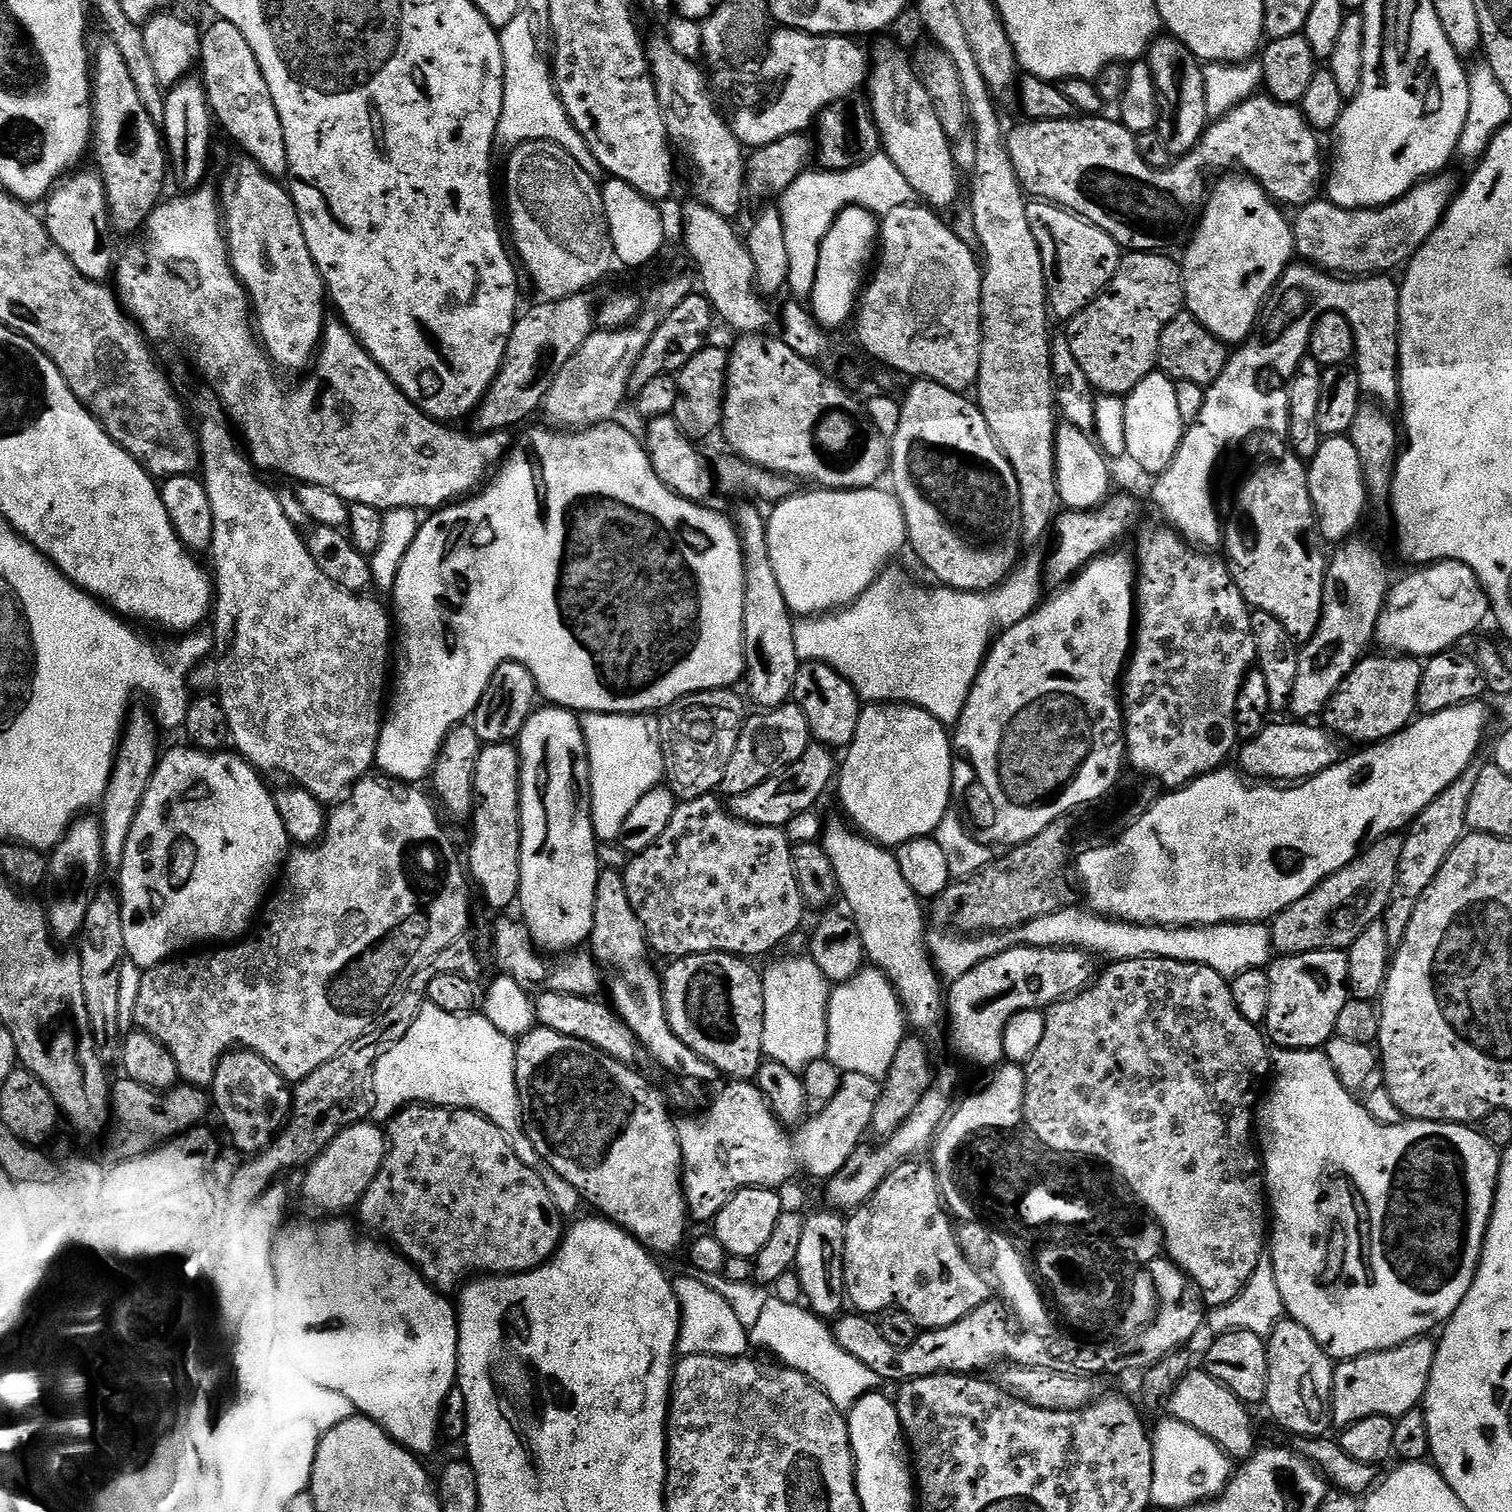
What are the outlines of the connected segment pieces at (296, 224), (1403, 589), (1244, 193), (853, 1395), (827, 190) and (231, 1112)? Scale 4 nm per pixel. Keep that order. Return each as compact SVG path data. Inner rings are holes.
M240 158L224 180L222 227L228 241L228 258L232 261L236 277L248 292L254 331L264 351L281 369L307 369L313 363L320 346L320 337L324 335L326 289L318 266L310 254L310 246L306 246L306 234L302 234L302 222L296 203L292 201L291 191L280 184L283 183L266 175L253 160Z
M1441 560L1438 564L1417 567L1409 576L1393 583L1388 590L1388 601L1384 604L1382 614L1378 618L1374 637L1381 649L1392 654L1403 654L1417 658L1437 656L1439 652L1455 649L1459 640L1464 640L1484 619L1489 619L1490 601L1488 593L1480 585L1479 578L1470 566L1457 560Z
M1240 174L1221 175L1211 185L1200 222L1183 249L1184 303L1187 311L1223 344L1239 346L1252 335L1262 309L1272 295L1273 286L1293 263L1296 243L1292 237L1292 226L1289 217L1284 217L1279 211L1283 212L1255 180Z
M769 1298L760 1308L756 1321L750 1324L750 1344L753 1349L765 1348L776 1356L781 1356L787 1367L805 1372L812 1381L838 1406L841 1412L847 1414L852 1411L860 1399L868 1392L877 1391L882 1381L870 1366L858 1362L840 1345L833 1329L828 1328L823 1319L807 1307L797 1304L787 1304L775 1298Z
M883 154L870 158L850 170L830 172L827 170L805 170L778 200L782 214L782 226L786 226L786 255L790 260L787 291L795 299L804 302L814 290L814 278L818 268L818 250L822 238L830 230L834 218L846 208L865 208L877 214L906 206L917 199L914 186L906 182L902 170Z
M237 1046L227 1052L218 1062L216 1073L210 1085L210 1100L220 1111L220 1116L224 1119L224 1124L228 1127L228 1132L232 1135L232 1144L244 1154L255 1154L268 1147L274 1137L279 1133L282 1123L289 1117L292 1109L293 1089L289 1081L284 1079L278 1069L266 1058L253 1051L251 1048Z

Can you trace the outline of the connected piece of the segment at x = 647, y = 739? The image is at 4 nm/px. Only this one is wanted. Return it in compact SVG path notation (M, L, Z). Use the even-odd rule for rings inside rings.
M585 712L580 720L588 747L588 777L592 787L592 825L597 841L619 841L622 826L642 794L665 779L660 745L660 721L652 714Z

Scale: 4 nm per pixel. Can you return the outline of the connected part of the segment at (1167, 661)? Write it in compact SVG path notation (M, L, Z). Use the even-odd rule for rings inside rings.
M1163 527L1150 529L1141 538L1136 552L1134 551L1135 559L1138 561L1138 575L1134 589L1134 643L1130 659L1122 673L1122 707L1124 710L1124 747L1130 768L1132 764L1134 771L1141 772L1144 776L1153 776L1157 780L1155 781L1157 785L1165 784L1165 789L1175 790L1183 788L1184 785L1198 779L1199 776L1217 771L1221 767L1219 764L1231 754L1232 747L1234 747L1234 752L1238 744L1234 722L1234 702L1238 702L1238 690L1248 677L1250 669L1257 663L1257 658L1252 633L1252 612L1248 603L1242 598L1227 563L1219 555L1216 557L1216 554L1209 554L1189 544L1175 528Z

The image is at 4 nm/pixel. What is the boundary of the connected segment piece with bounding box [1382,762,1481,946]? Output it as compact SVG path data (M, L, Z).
M1476 762L1466 766L1462 775L1450 782L1450 786L1446 786L1446 790L1442 790L1442 794L1438 794L1438 798L1434 798L1434 802L1430 802L1430 806L1426 806L1426 810L1422 810L1422 814L1418 814L1406 829L1402 858L1398 858L1398 878L1394 878L1394 890L1382 917L1386 938L1390 938L1394 946L1399 946L1406 938L1410 918L1414 918L1414 909L1422 899L1422 894L1426 894L1426 886L1438 878L1438 870L1442 870L1446 858L1466 834L1466 810L1470 807L1470 793L1478 783L1480 769L1481 765Z

